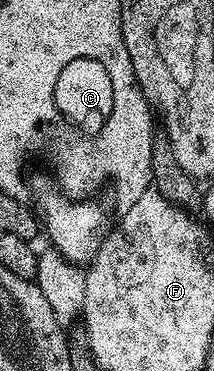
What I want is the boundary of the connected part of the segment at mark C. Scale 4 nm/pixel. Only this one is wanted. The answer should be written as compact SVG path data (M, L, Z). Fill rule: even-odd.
M73 55L61 71L57 71L57 79L53 79L53 111L57 111L57 119L61 119L61 127L65 131L73 131L81 143L97 143L101 139L101 131L109 127L109 119L113 119L113 107L117 107L117 87L113 87L113 75L109 75L109 67L97 59L97 55Z

